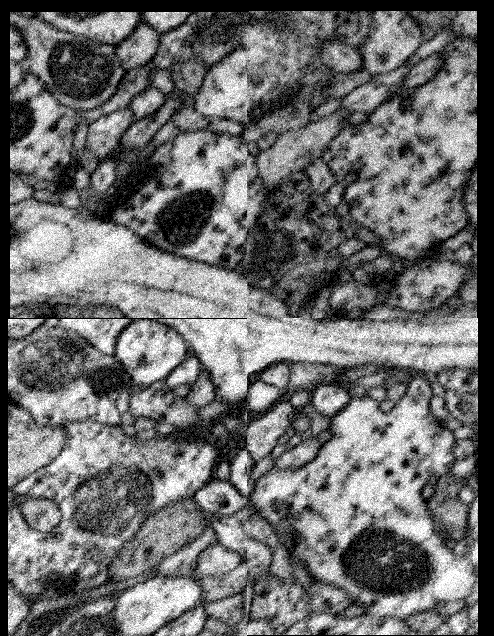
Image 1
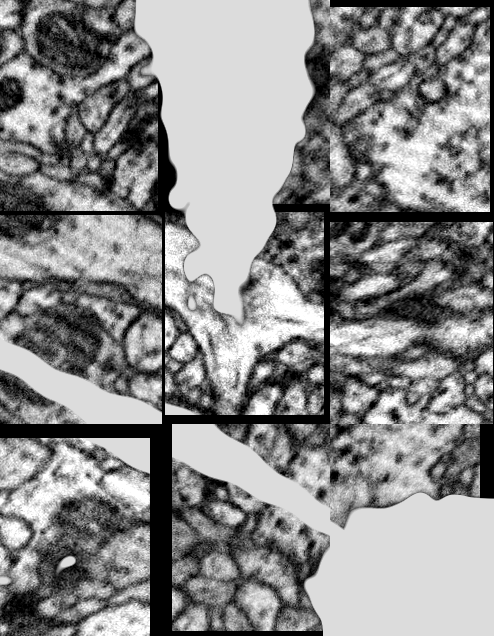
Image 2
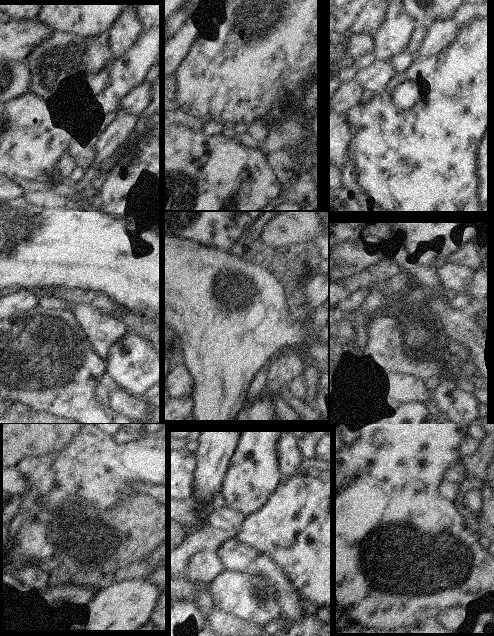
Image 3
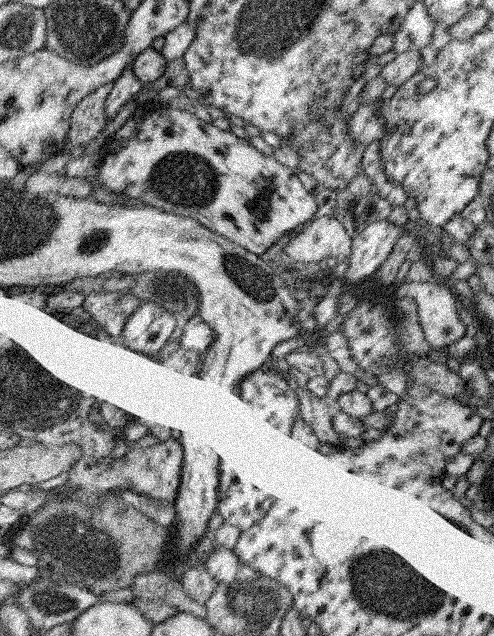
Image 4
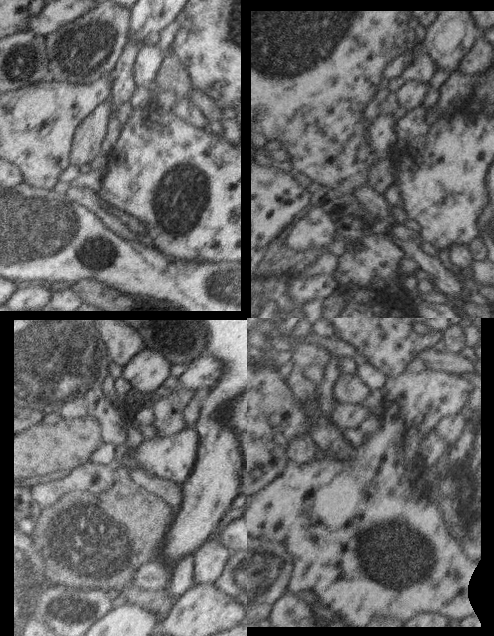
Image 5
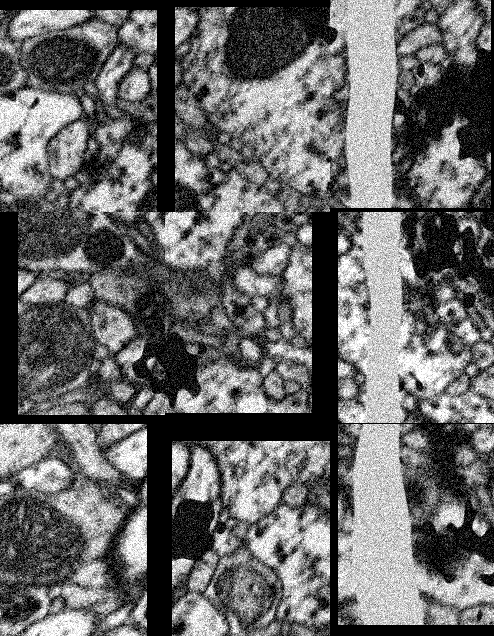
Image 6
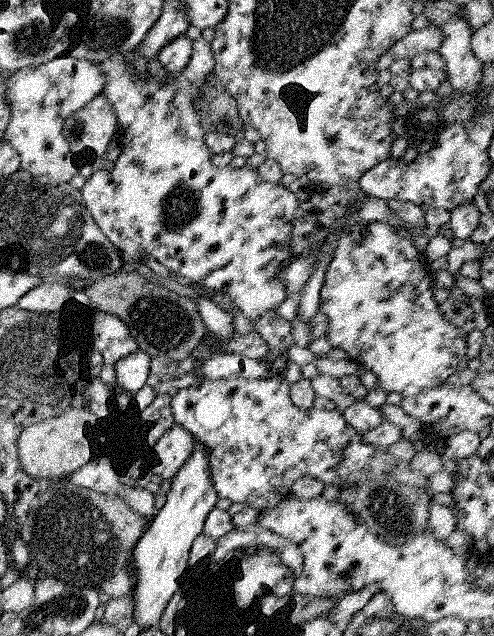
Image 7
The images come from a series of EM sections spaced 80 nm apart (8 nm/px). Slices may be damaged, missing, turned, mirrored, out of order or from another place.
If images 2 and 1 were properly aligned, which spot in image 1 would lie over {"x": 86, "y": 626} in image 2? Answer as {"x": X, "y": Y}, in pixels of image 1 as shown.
{"x": 114, "y": 605}

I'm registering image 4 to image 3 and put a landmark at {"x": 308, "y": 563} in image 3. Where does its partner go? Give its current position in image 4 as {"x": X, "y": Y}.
{"x": 301, "y": 571}

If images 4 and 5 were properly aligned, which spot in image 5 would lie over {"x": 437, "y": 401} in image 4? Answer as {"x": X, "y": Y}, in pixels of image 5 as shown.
{"x": 421, "y": 376}

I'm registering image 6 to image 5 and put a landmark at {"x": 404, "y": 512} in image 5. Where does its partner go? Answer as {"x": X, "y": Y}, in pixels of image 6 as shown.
{"x": 447, "y": 513}

